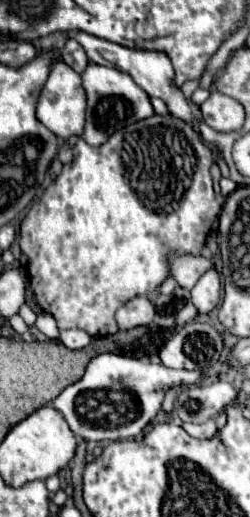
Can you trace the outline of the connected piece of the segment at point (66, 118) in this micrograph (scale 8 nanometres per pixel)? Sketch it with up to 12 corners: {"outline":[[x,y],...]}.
{"outline":[[51,65],[37,119],[61,139],[85,123],[81,75]]}

